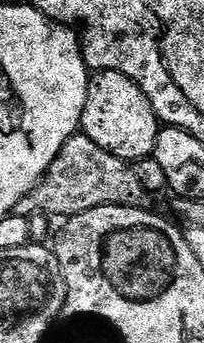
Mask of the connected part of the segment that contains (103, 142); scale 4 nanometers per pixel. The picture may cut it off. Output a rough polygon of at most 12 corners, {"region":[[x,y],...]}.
{"region":[[89,82],[80,131],[115,158],[152,157],[159,121],[136,82]]}

